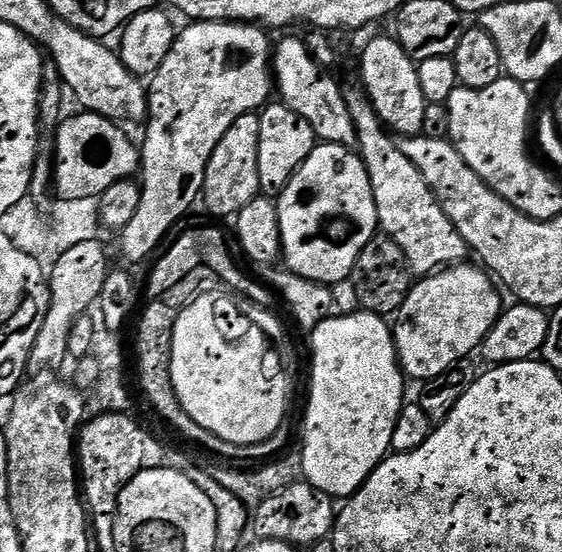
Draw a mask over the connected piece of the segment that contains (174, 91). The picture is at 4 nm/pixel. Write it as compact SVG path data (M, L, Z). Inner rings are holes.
M196 21L187 24L187 26L187 29L184 30L183 33L181 30L181 32L175 36L174 46L168 51L164 63L160 63L160 67L152 74L152 80L148 85L150 111L148 120L144 125L144 128L146 128L146 138L140 141L140 184L142 187L140 207L136 210L136 215L132 218L132 223L128 223L128 227L124 227L120 231L120 237L122 237L122 253L130 261L144 260L162 240L164 240L163 242L167 240L166 232L168 232L194 204L196 206L199 204L202 196L202 188L204 187L204 179L206 178L208 159L212 159L212 151L216 151L216 143L220 143L220 139L224 139L224 131L228 131L228 127L232 127L232 123L236 123L236 119L240 119L240 115L258 113L259 110L271 100L272 94L276 89L272 76L271 34L267 32L263 26L248 25L237 21Z

